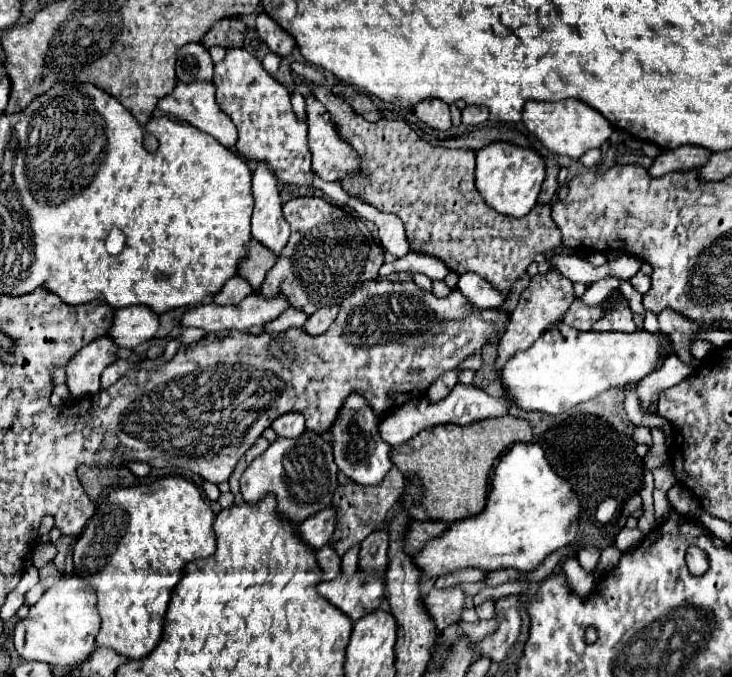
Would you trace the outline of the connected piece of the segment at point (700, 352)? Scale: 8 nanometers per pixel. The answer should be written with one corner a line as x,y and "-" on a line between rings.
696,340
691,345
691,353
698,360
704,360
705,357
708,357
708,353
710,352
710,342

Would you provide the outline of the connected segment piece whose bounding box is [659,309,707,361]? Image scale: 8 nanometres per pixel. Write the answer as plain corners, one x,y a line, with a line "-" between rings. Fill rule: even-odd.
665,309
665,313
659,313
659,325
661,331
669,337
669,341
675,341
675,353
681,361
693,361
689,353
689,345
693,335
699,329
707,329
701,325
693,325
693,321
685,321
679,313
673,313
671,309

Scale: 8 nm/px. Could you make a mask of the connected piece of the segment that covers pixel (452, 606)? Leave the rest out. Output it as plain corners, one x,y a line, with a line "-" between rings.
449,587
449,589
431,589
429,595
423,597
423,607
427,609
433,625
437,631
445,629
445,625
459,621
463,611
463,591
461,587

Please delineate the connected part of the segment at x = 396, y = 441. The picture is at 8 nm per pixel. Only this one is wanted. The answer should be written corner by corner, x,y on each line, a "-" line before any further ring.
455,385
451,395
445,397
443,401
439,401
439,403
429,403
429,399
421,397
417,401
409,401
409,405
403,405
401,409
393,409
393,413
389,413
385,417
385,421
379,423
379,435
381,435
381,439
385,443
389,443
393,447
393,445
401,445
401,443
409,441
419,431
435,427
435,425
441,425
441,423
469,425
469,423
485,419
485,417
505,415
507,411
509,411
509,401
507,399
489,397
483,389
477,389
473,385

